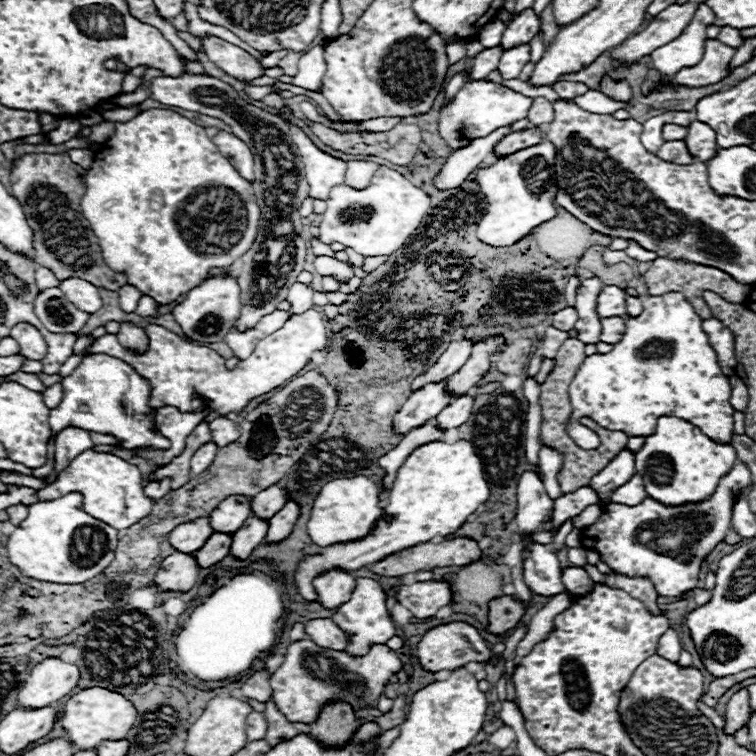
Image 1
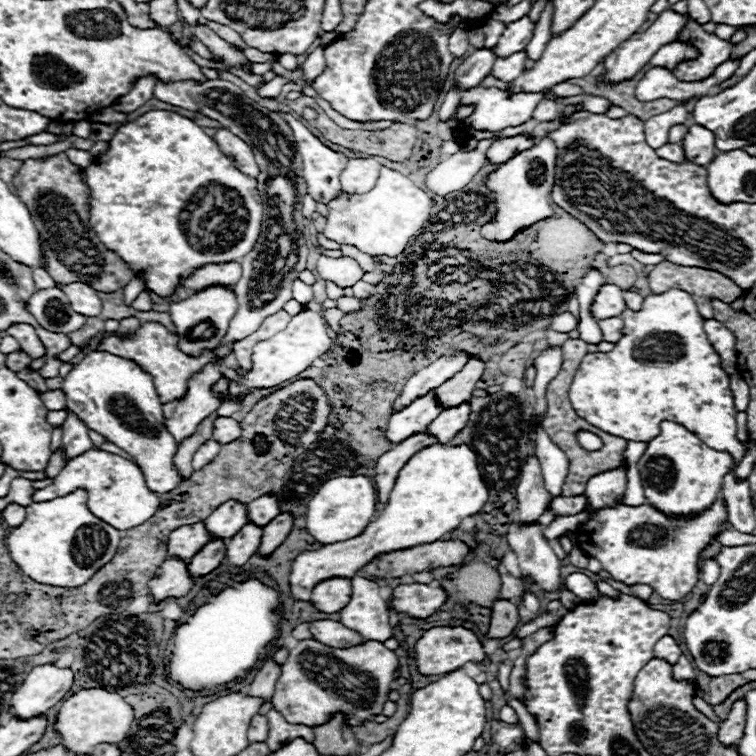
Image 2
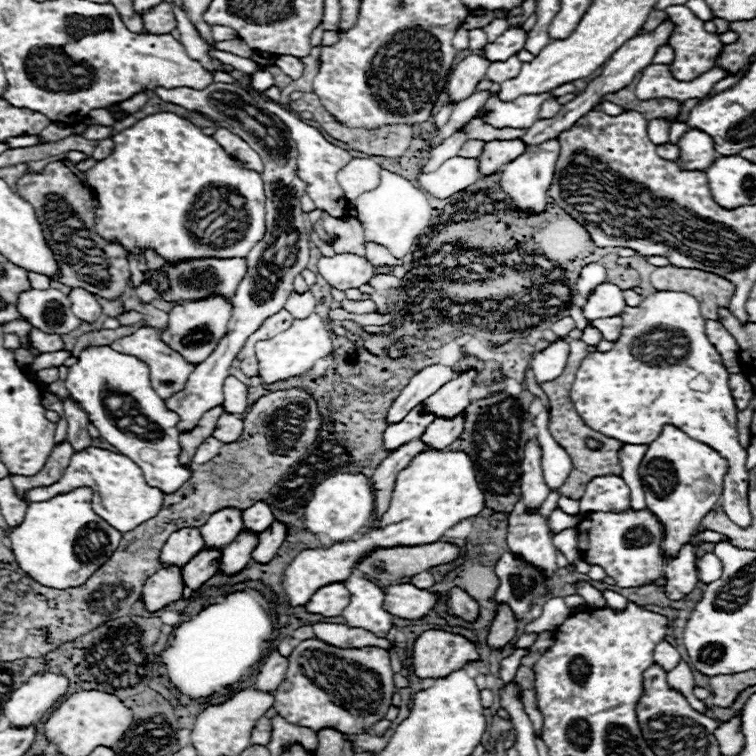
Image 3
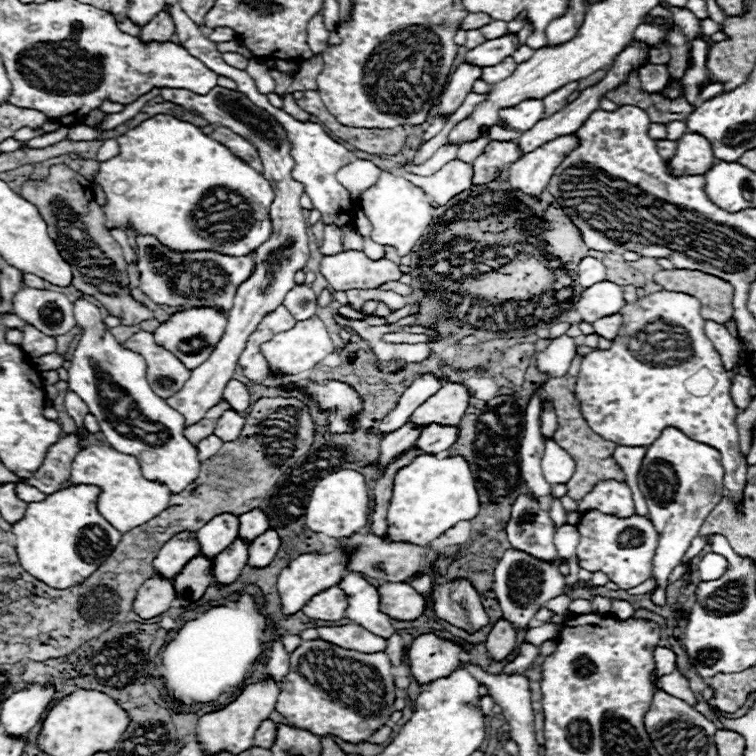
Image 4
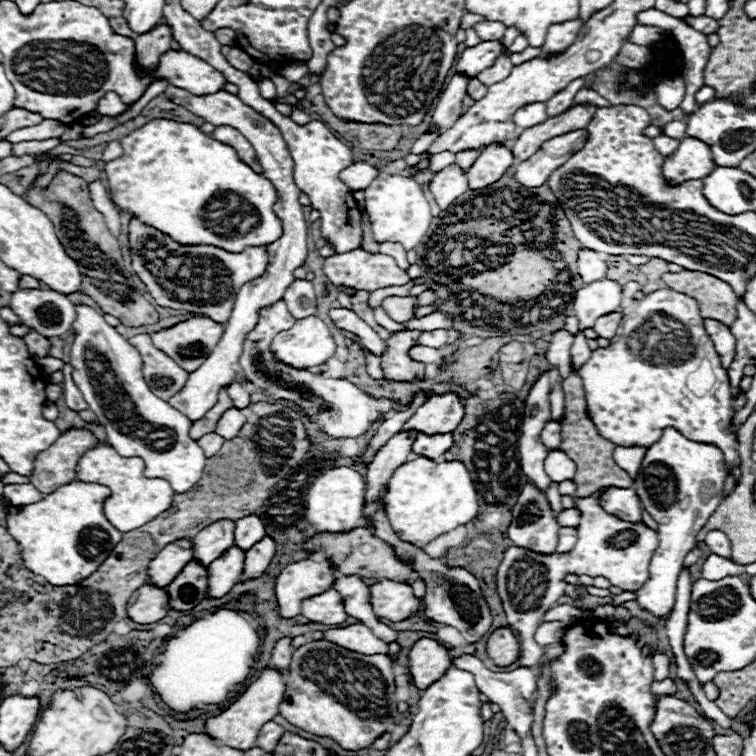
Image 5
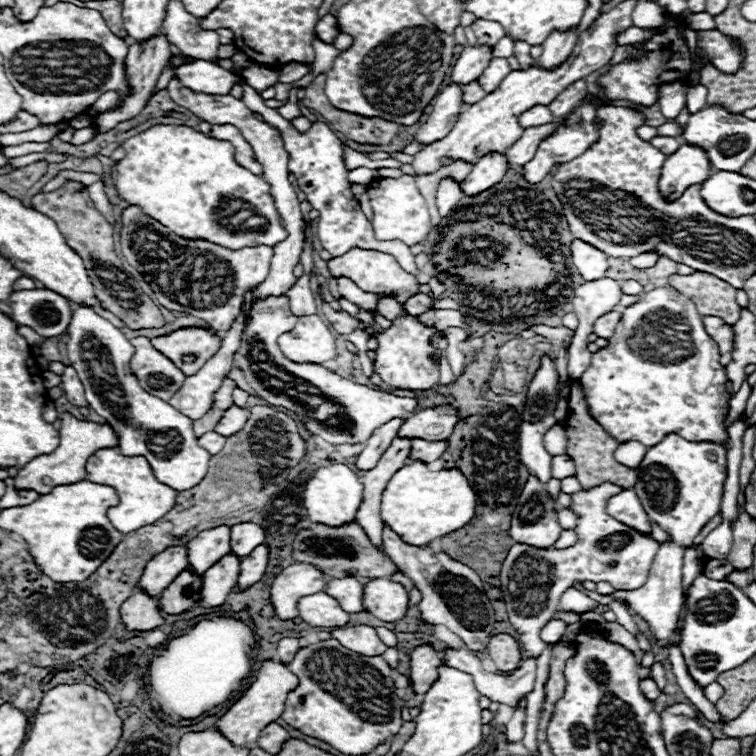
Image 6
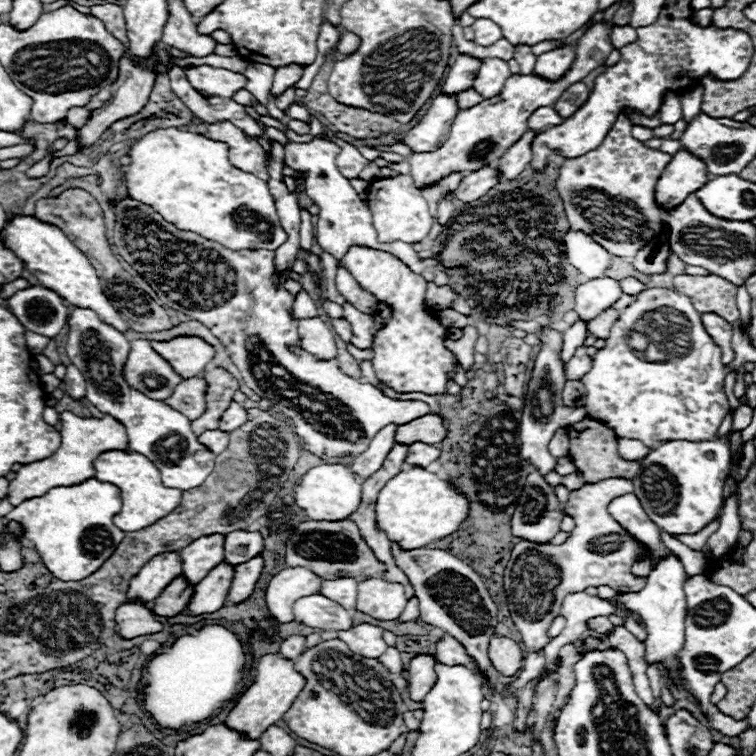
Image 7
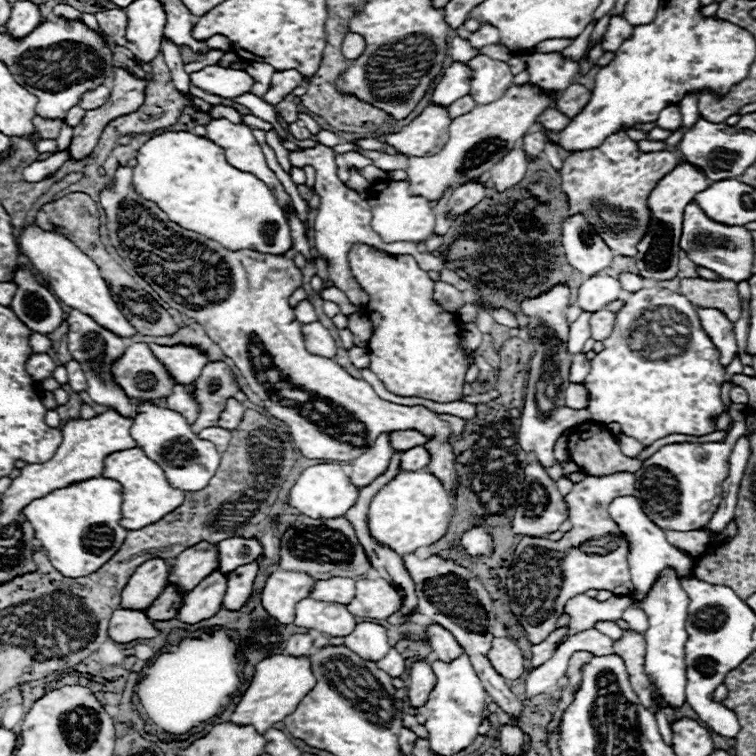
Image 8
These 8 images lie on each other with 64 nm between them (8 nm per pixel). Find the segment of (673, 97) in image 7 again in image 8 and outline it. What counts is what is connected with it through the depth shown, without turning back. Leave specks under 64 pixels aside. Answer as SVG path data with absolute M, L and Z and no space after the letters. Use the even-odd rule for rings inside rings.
M678 106L664 108L662 114L660 114L660 118L658 118L658 126L664 128L664 130L670 130L670 132L678 130L682 126L682 116L680 116Z

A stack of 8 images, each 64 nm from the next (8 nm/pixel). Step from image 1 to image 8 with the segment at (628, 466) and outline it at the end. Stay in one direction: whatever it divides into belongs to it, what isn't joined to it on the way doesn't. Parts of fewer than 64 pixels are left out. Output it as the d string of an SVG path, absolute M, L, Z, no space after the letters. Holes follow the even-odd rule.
M618 496L614 498L614 502L608 506L608 514L612 516L612 520L620 526L620 530L626 534L626 542L630 546L628 552L628 564L630 564L630 574L632 574L632 584L636 586L636 592L632 594L632 598L636 600L644 600L646 594L650 592L650 588L654 586L654 582L658 580L660 572L668 566L672 566L676 570L676 574L680 578L690 576L690 568L692 568L692 558L688 558L686 554L678 552L674 546L670 546L664 538L664 530L660 530L656 524L652 524L648 520L648 516L644 514L640 502L634 496Z

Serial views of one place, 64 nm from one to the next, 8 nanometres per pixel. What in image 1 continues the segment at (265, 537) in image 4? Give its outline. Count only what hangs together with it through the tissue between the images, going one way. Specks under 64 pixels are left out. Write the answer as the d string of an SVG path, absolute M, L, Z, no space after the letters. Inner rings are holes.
M286 502L284 508L270 518L268 522L268 534L264 538L264 542L272 544L272 542L282 542L294 528L296 520L298 520L300 512L298 512L298 504L294 502Z

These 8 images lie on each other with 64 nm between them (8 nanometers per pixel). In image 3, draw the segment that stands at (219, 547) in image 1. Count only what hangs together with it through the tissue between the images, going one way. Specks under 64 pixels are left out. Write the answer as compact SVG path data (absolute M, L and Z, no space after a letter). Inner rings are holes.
M200 550L184 568L182 568L182 598L190 598L200 586L210 580L220 564L222 550Z

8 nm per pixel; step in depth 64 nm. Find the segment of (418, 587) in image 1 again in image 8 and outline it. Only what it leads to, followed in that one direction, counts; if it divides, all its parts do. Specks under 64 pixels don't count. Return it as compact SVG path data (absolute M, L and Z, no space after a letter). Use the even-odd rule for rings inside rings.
M364 578L356 582L356 594L346 606L354 616L370 618L388 618L398 612L402 598L398 590L382 578Z

